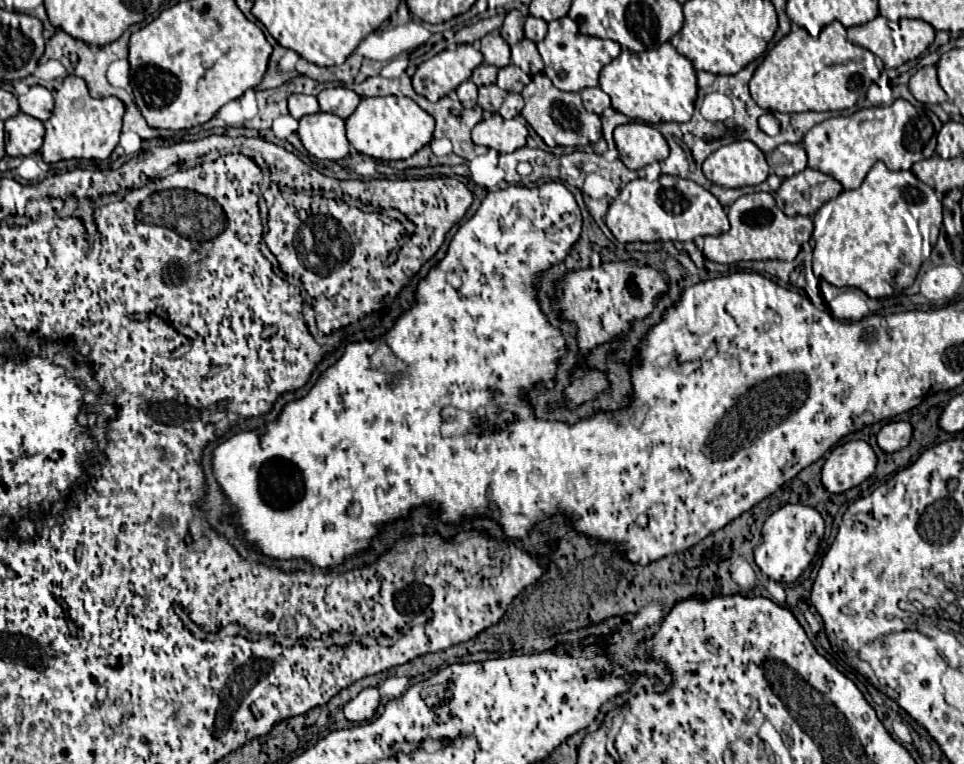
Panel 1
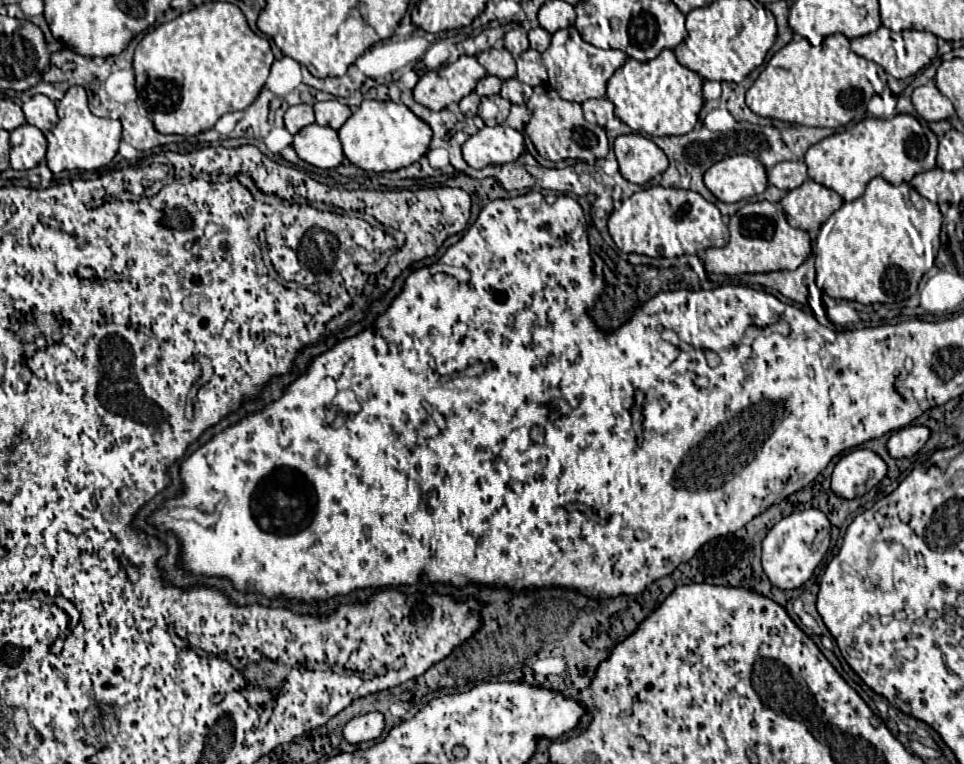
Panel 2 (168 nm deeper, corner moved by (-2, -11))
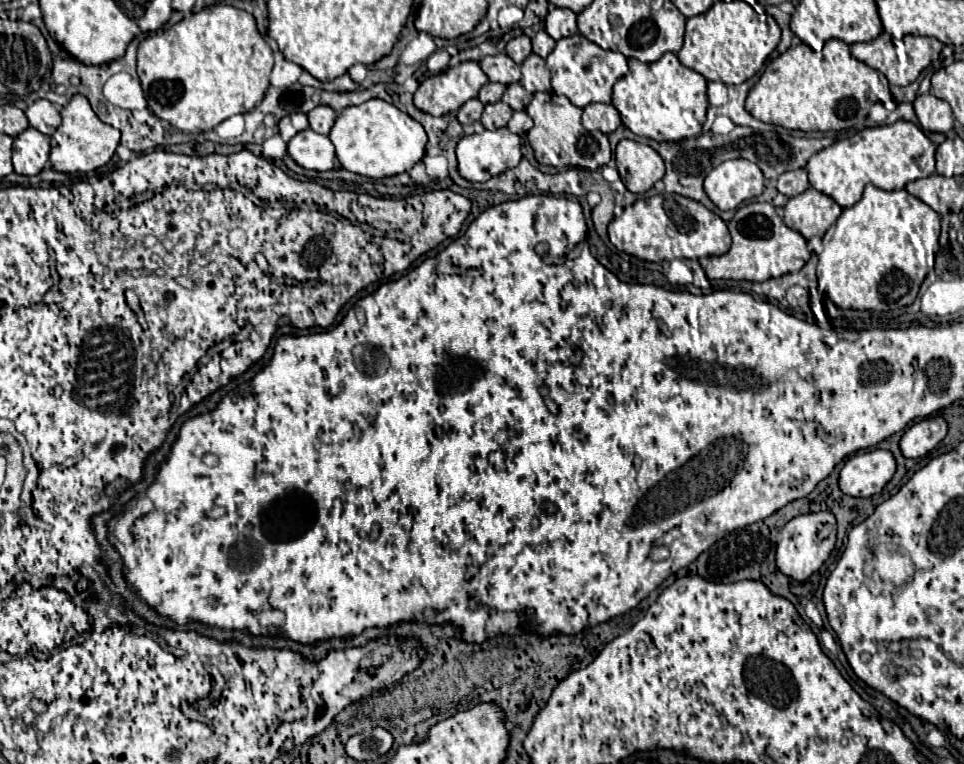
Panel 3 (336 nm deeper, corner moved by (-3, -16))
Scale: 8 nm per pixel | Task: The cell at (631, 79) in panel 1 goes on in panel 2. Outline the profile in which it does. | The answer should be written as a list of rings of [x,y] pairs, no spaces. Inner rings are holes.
[[[664,49],[656,59],[652,61],[636,61],[636,59],[626,59],[626,63],[616,69],[616,73],[610,77],[608,81],[608,93],[606,97],[614,103],[614,115],[624,121],[630,129],[634,129],[636,133],[642,135],[654,135],[654,137],[662,137],[662,135],[686,135],[694,129],[694,125],[698,123],[698,111],[704,103],[702,97],[702,77],[686,67],[682,67],[674,53],[670,49]]]

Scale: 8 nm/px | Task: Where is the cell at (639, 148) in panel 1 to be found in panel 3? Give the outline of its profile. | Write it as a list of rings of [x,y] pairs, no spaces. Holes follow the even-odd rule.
[[[621,140],[617,144],[615,162],[623,184],[633,194],[645,194],[665,174],[661,156],[651,146],[635,140]]]

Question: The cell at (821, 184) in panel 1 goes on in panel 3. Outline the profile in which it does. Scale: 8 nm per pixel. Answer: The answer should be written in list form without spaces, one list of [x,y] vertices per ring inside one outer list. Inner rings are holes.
[[[807,188],[803,194],[789,198],[783,212],[783,222],[809,240],[813,236],[821,238],[835,224],[841,216],[841,206],[815,188]]]

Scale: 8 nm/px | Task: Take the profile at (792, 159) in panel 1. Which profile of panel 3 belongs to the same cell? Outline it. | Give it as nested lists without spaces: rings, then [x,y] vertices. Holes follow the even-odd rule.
[[[793,170],[793,172],[785,172],[777,178],[775,182],[775,188],[785,194],[785,196],[797,196],[801,192],[805,192],[809,188],[809,180],[807,180],[807,170]]]

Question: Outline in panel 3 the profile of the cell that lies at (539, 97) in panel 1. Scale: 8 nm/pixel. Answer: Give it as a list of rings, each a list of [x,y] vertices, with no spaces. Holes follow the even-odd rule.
[[[537,92],[529,106],[525,108],[535,126],[529,130],[527,138],[533,148],[535,160],[539,164],[555,166],[555,168],[589,168],[597,170],[611,160],[609,140],[603,132],[589,132],[581,124],[581,108],[573,106],[565,96],[557,96],[555,92]]]

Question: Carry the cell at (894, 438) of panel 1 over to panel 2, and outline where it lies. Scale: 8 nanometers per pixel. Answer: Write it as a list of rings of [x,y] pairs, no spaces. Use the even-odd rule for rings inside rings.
[[[908,425],[908,427],[902,427],[890,435],[886,449],[894,459],[912,457],[924,447],[924,443],[928,441],[928,435],[930,435],[930,431],[926,427]]]

